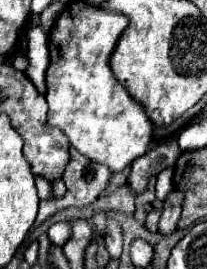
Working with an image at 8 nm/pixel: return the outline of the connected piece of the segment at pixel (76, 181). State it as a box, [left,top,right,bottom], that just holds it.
[33,147,112,228]

